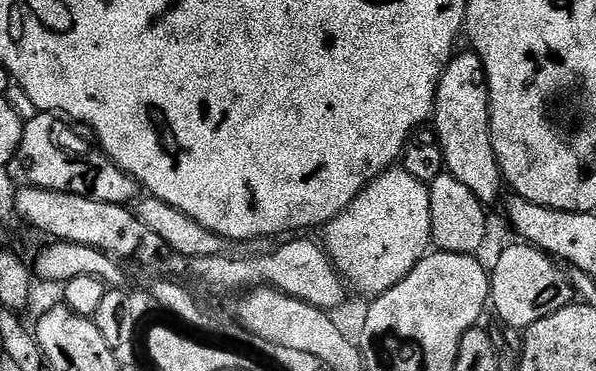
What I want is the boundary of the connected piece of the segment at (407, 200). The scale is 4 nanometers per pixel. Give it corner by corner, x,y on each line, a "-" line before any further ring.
401,166
390,168
378,175
339,216
329,220
322,234
321,243
347,285
367,298
380,296
431,251
429,187

